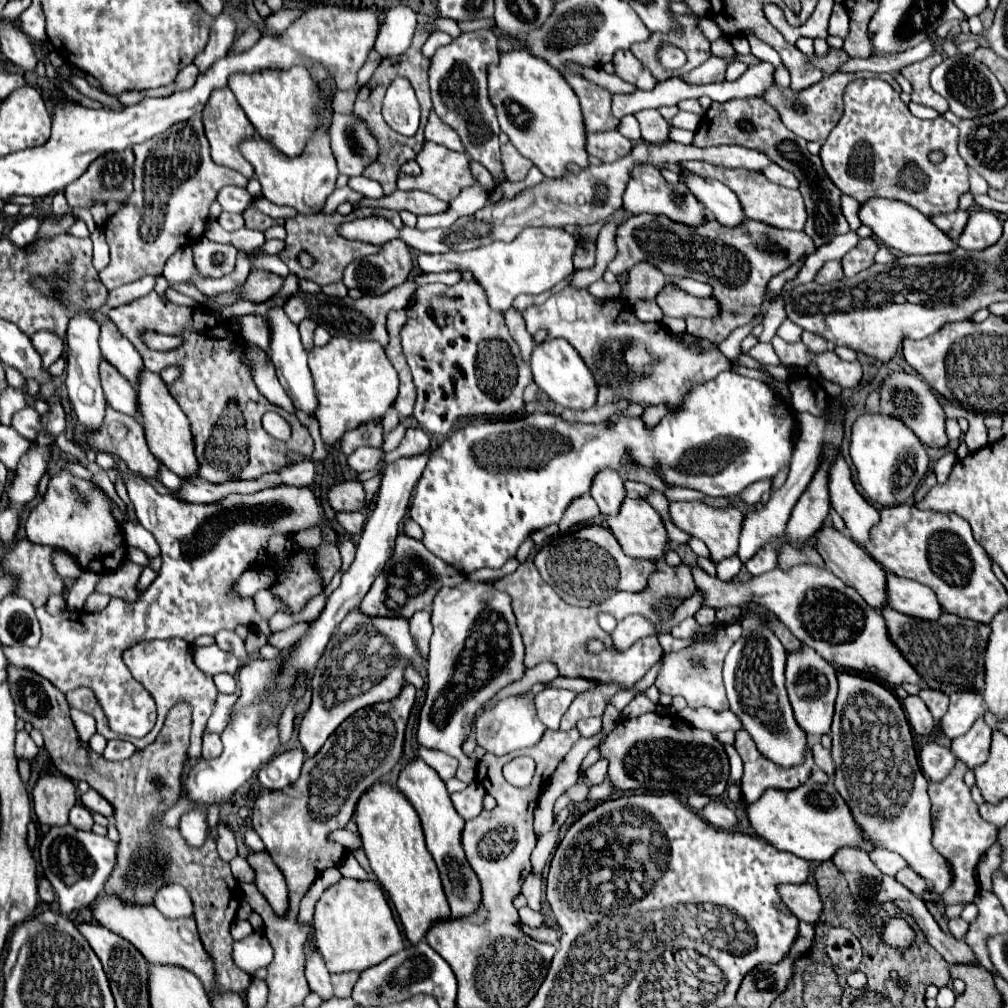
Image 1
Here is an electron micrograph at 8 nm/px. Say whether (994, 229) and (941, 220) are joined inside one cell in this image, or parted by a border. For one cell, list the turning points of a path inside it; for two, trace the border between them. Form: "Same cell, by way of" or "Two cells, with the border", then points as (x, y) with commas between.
Two cells, with the border (957, 242), (958, 239), (961, 237), (961, 234), (963, 233), (965, 226), (967, 225), (970, 216), (970, 211)

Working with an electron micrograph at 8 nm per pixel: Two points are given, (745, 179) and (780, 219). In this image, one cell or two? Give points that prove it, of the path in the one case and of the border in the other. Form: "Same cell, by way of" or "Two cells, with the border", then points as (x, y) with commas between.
Same cell, by way of (762, 198)

